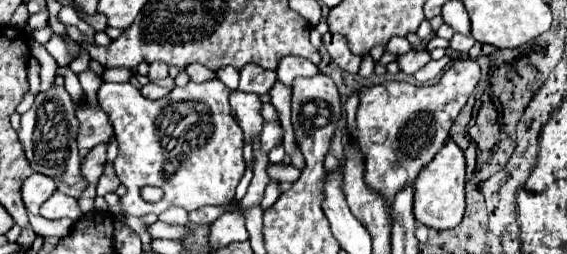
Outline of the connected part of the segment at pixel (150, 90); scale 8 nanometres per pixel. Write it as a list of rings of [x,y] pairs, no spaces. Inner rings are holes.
[[[151,82],[141,88],[141,94],[143,96],[149,96],[149,98],[161,98],[161,96],[167,96],[169,92],[171,92],[171,88],[161,88],[161,86],[151,84]]]

